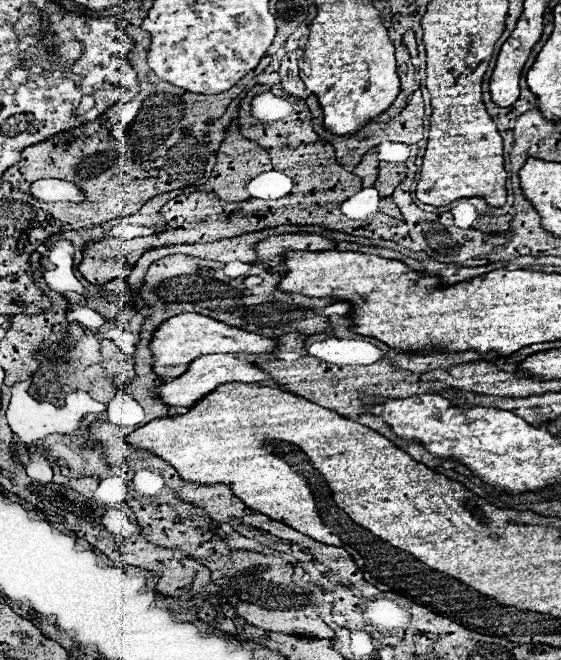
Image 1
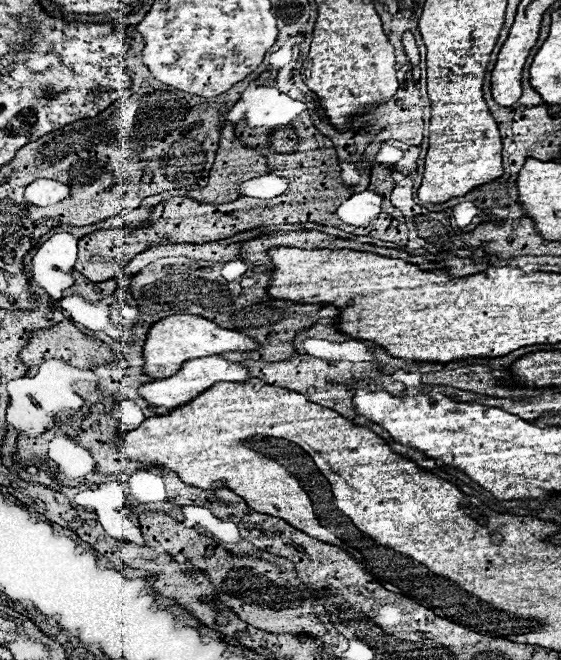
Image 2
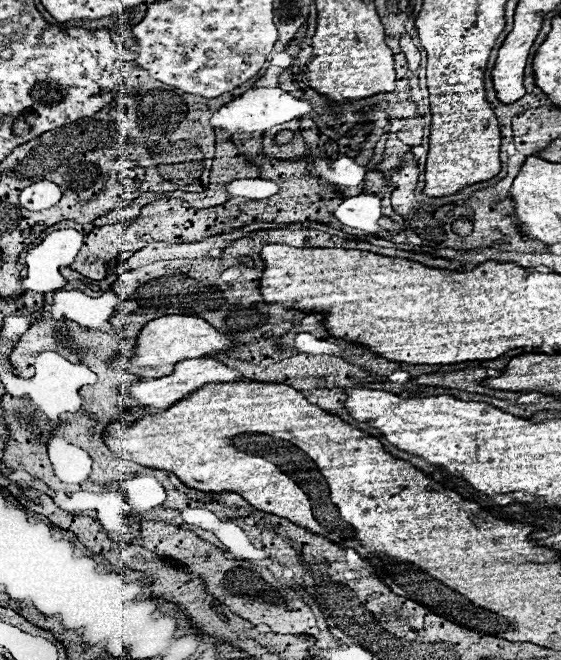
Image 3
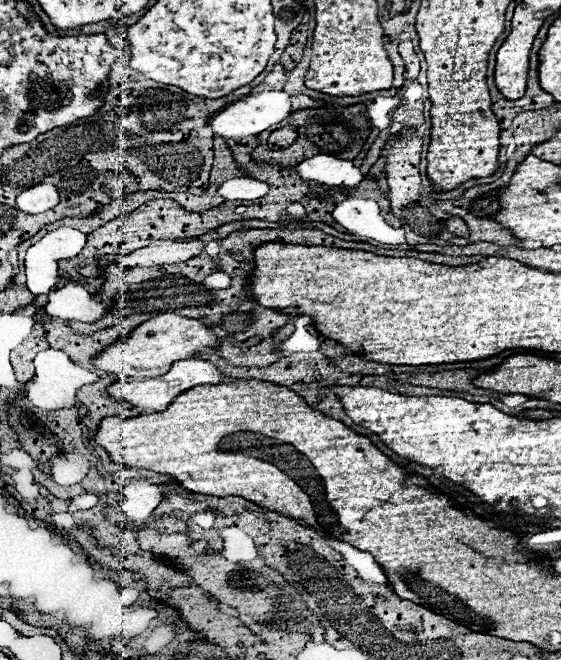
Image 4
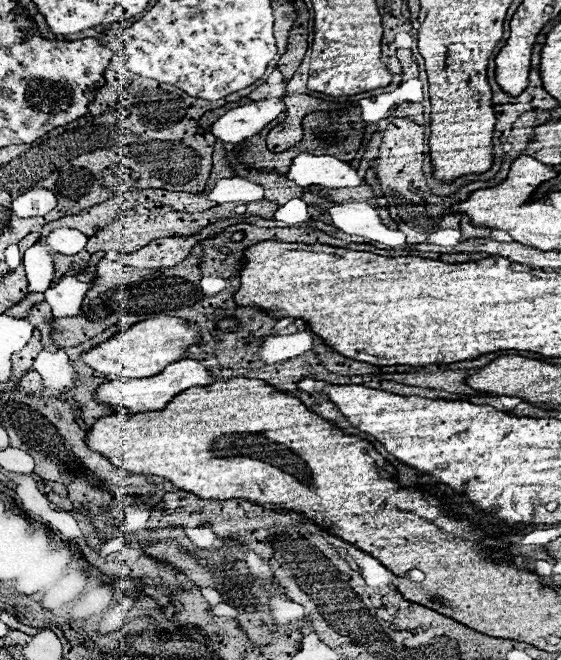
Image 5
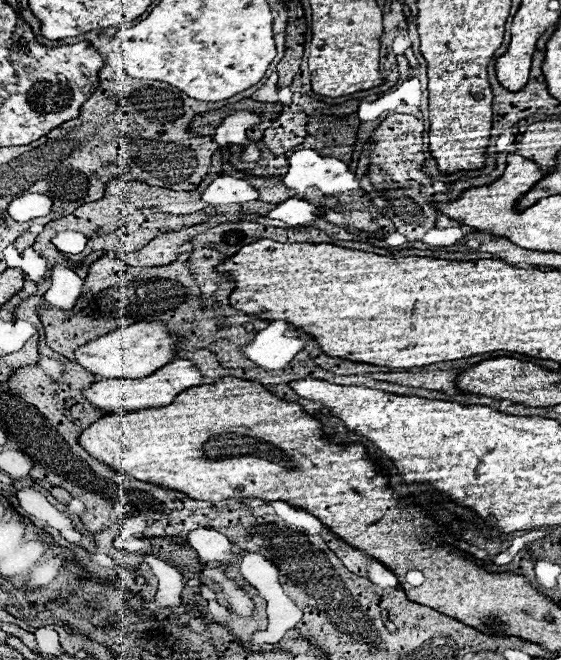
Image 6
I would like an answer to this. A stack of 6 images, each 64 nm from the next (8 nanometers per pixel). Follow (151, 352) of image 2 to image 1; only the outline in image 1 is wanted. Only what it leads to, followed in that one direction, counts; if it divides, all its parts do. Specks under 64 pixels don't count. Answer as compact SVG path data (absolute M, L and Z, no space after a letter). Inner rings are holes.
M184 312L178 316L172 316L160 328L154 332L152 338L152 354L154 354L154 374L162 378L176 378L178 374L184 374L188 370L188 364L194 362L194 358L200 358L202 354L264 354L276 350L278 342L268 336L260 336L254 332L246 332L236 326L228 326L224 322L218 322L210 316L198 314L198 312Z

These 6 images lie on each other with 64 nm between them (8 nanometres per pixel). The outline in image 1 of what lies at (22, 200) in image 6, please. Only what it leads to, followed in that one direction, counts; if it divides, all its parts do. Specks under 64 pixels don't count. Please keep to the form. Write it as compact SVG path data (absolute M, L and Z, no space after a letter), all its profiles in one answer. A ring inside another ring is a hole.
M58 178L38 180L38 182L32 184L30 192L34 194L34 198L46 200L46 202L60 202L60 200L84 202L86 200L86 194L80 190L78 184L66 182L66 180L58 180Z

